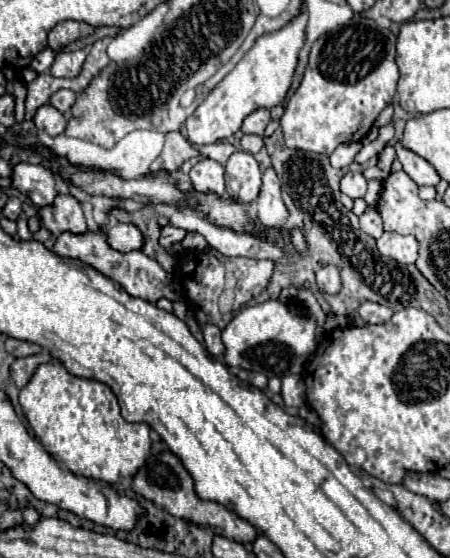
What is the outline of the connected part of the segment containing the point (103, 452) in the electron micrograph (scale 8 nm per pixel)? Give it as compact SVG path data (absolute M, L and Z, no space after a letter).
M48 362L42 364L32 380L20 390L20 406L22 412L34 430L38 442L46 448L46 452L64 468L68 468L76 476L84 476L88 480L102 480L106 484L118 482L120 476L134 476L138 468L144 464L144 460L150 456L150 426L146 422L140 424L128 424L120 416L120 406L114 396L114 392L98 382L98 380L86 380L68 374L68 370L60 362Z

